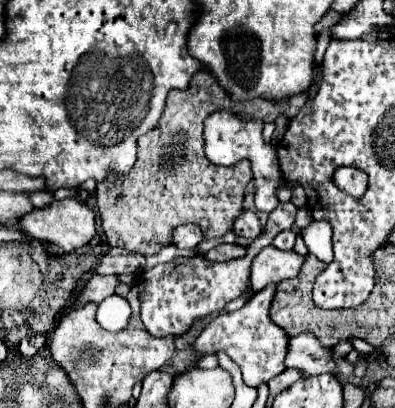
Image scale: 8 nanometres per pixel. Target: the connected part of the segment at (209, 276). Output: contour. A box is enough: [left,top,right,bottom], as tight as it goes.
[141,202,297,338]

